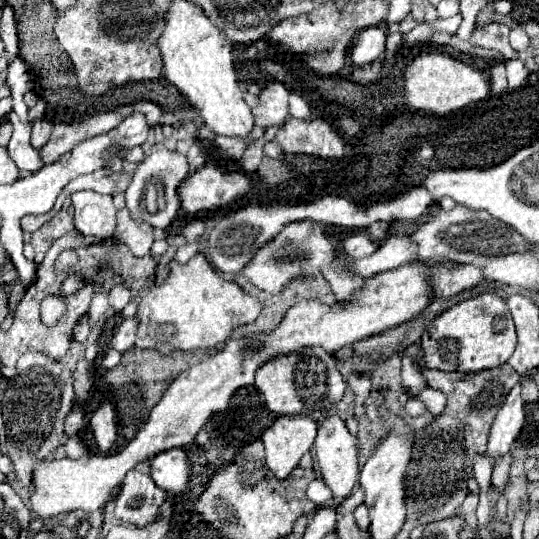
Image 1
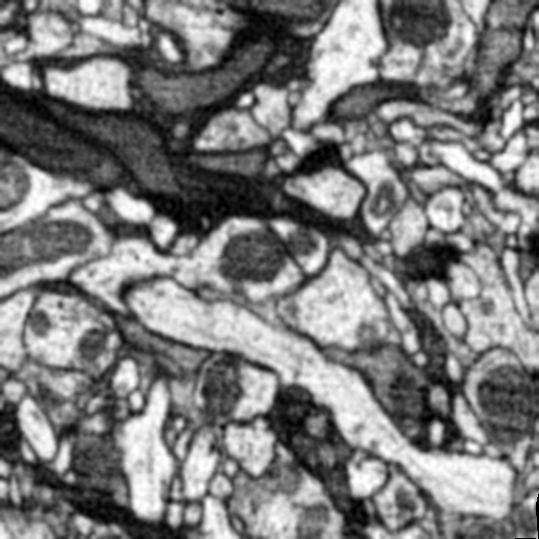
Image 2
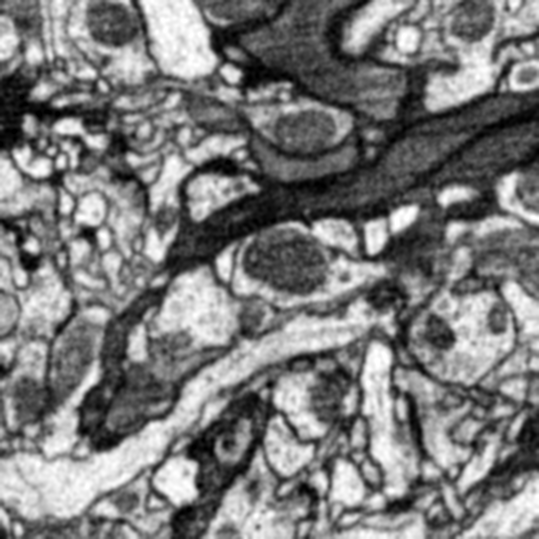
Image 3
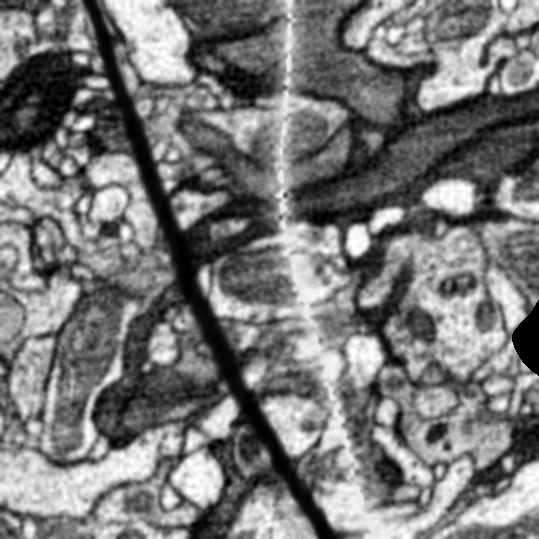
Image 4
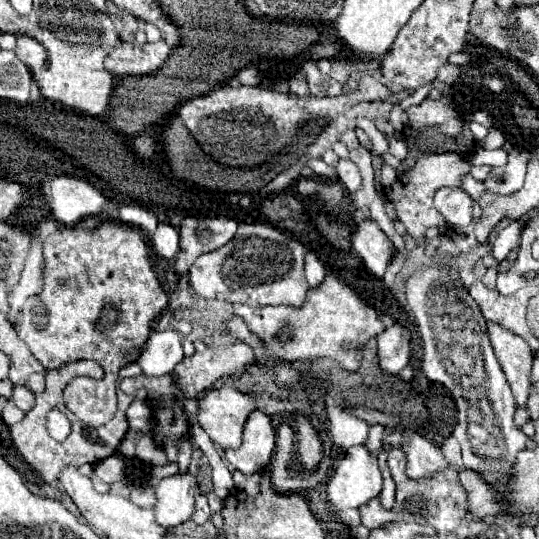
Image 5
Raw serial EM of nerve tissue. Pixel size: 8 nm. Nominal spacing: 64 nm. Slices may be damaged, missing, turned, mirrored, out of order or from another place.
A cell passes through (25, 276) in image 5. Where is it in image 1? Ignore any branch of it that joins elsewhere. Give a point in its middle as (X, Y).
(529, 355)

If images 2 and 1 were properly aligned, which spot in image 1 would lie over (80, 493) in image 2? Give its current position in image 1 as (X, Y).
(458, 493)

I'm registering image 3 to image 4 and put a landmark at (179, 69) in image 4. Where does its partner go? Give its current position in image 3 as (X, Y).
(195, 56)

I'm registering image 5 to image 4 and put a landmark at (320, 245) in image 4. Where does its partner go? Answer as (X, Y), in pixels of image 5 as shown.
(199, 243)

